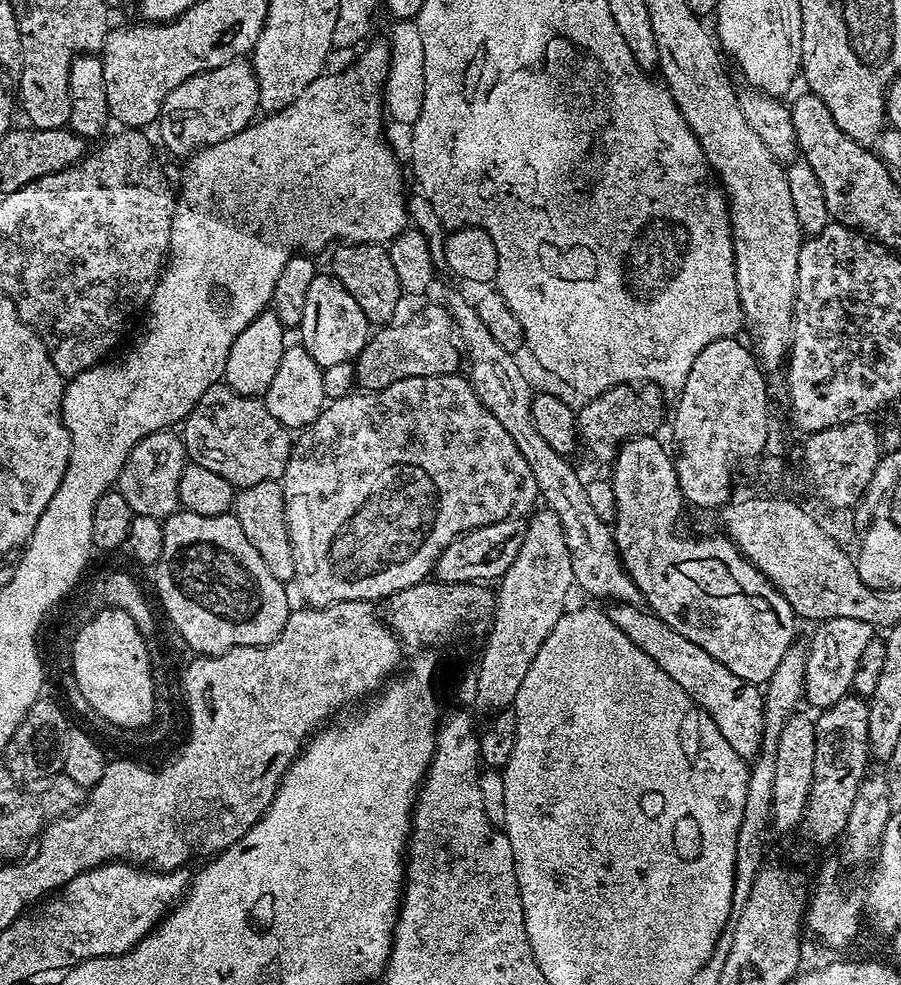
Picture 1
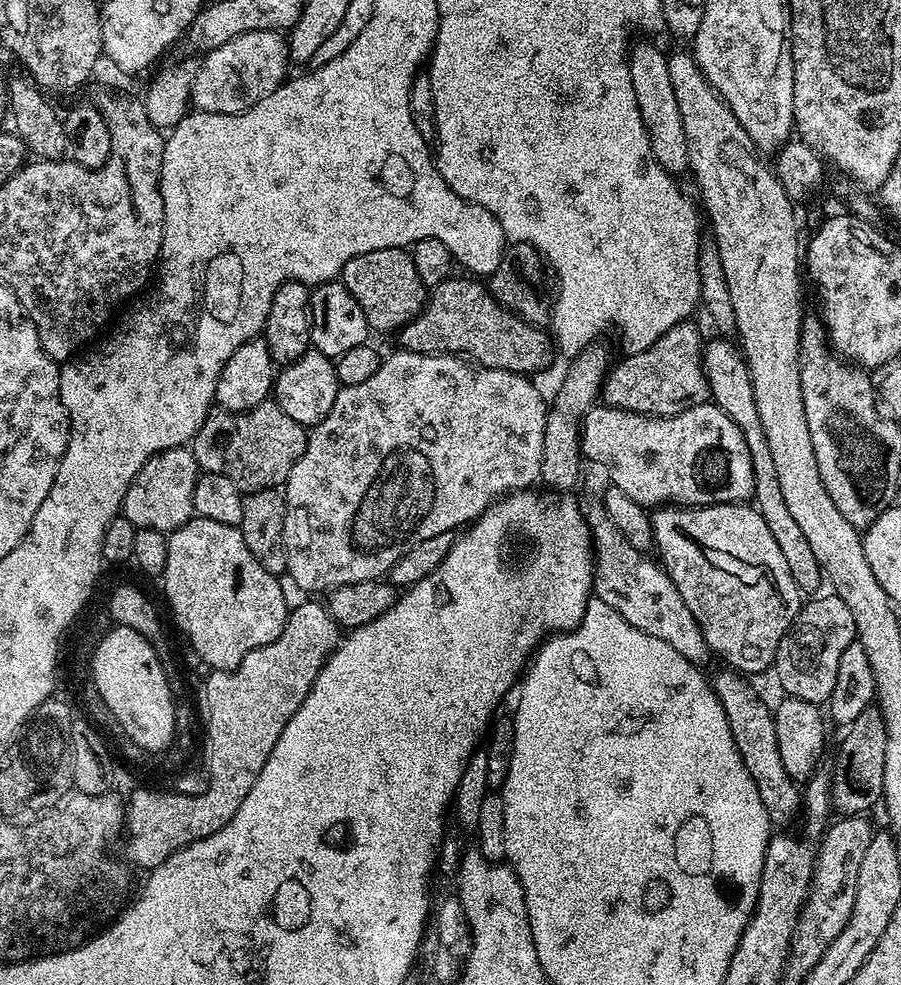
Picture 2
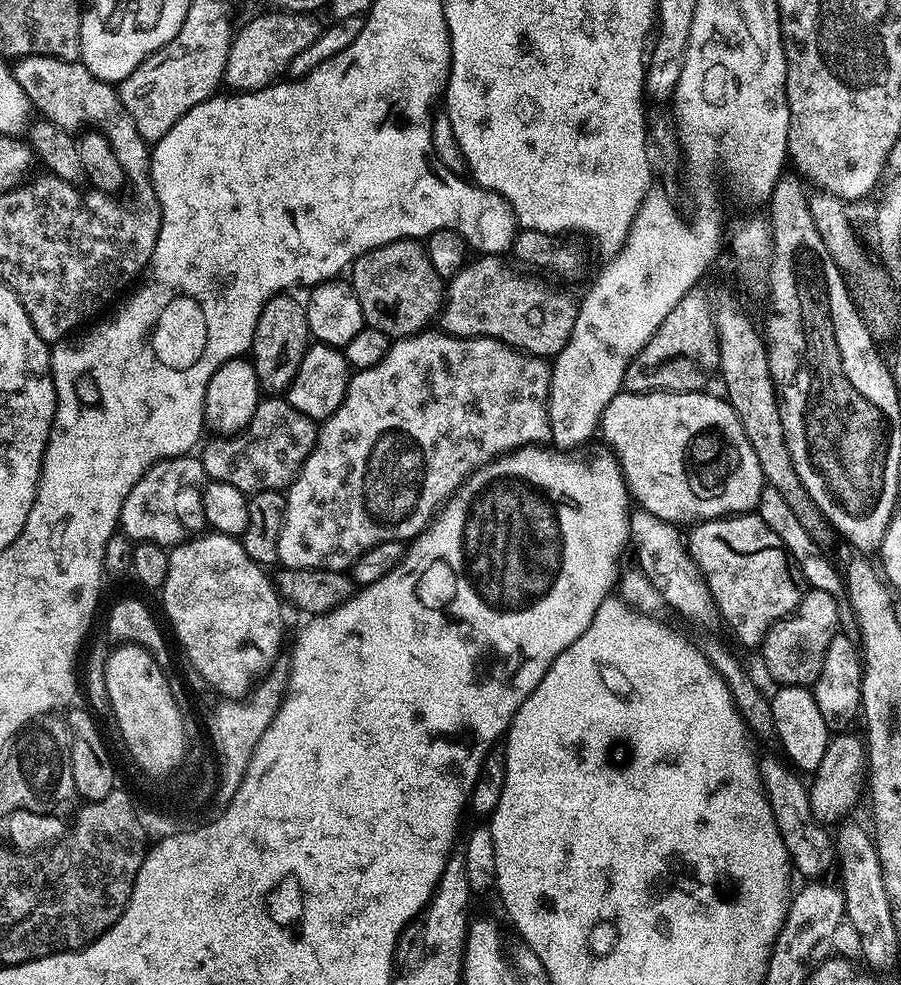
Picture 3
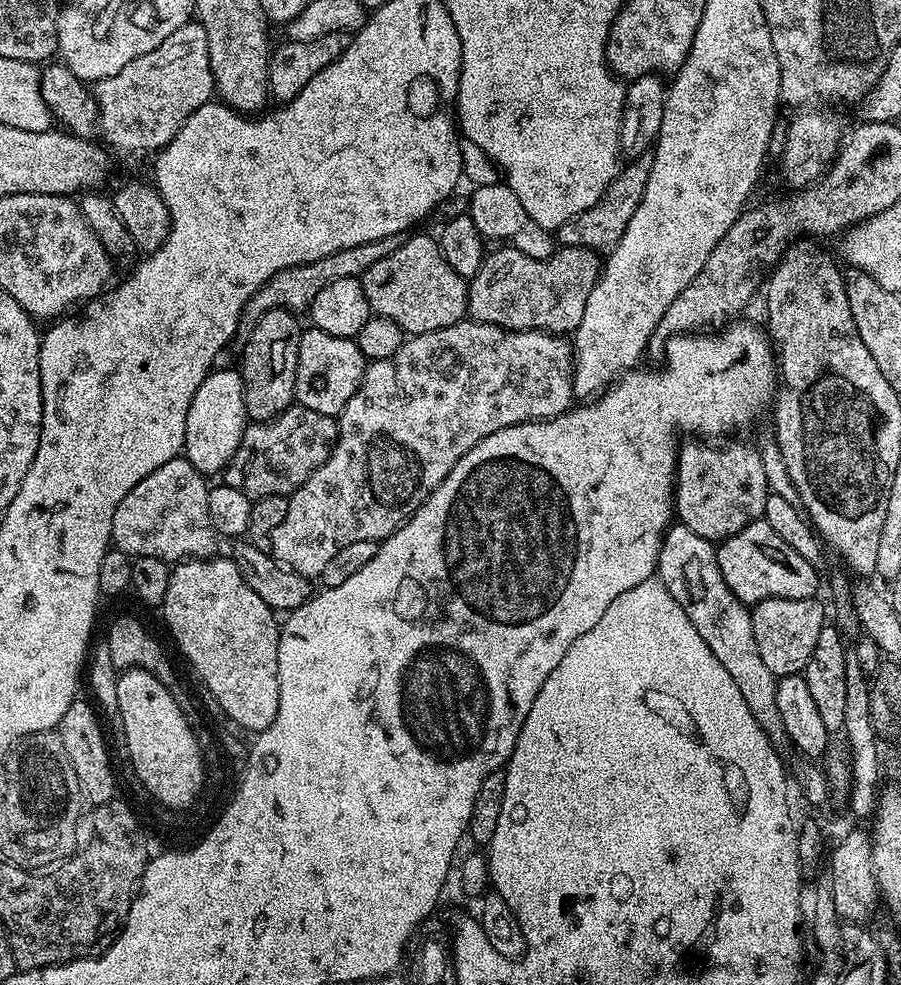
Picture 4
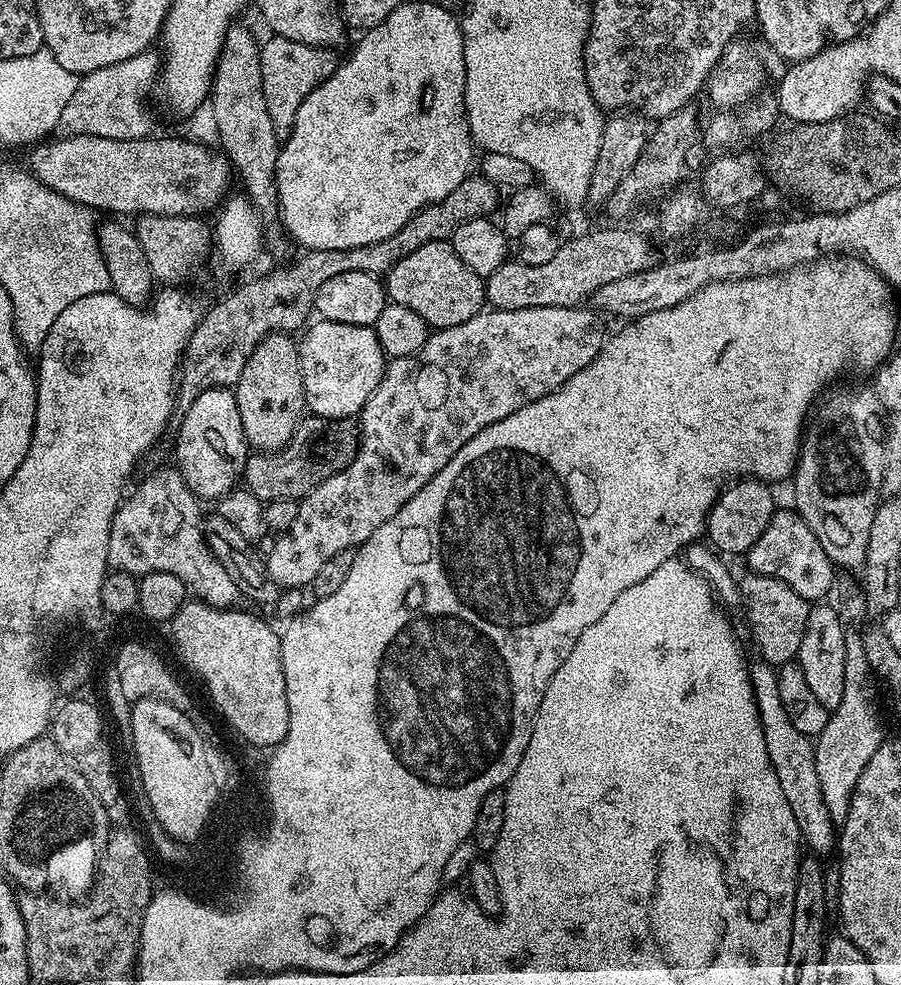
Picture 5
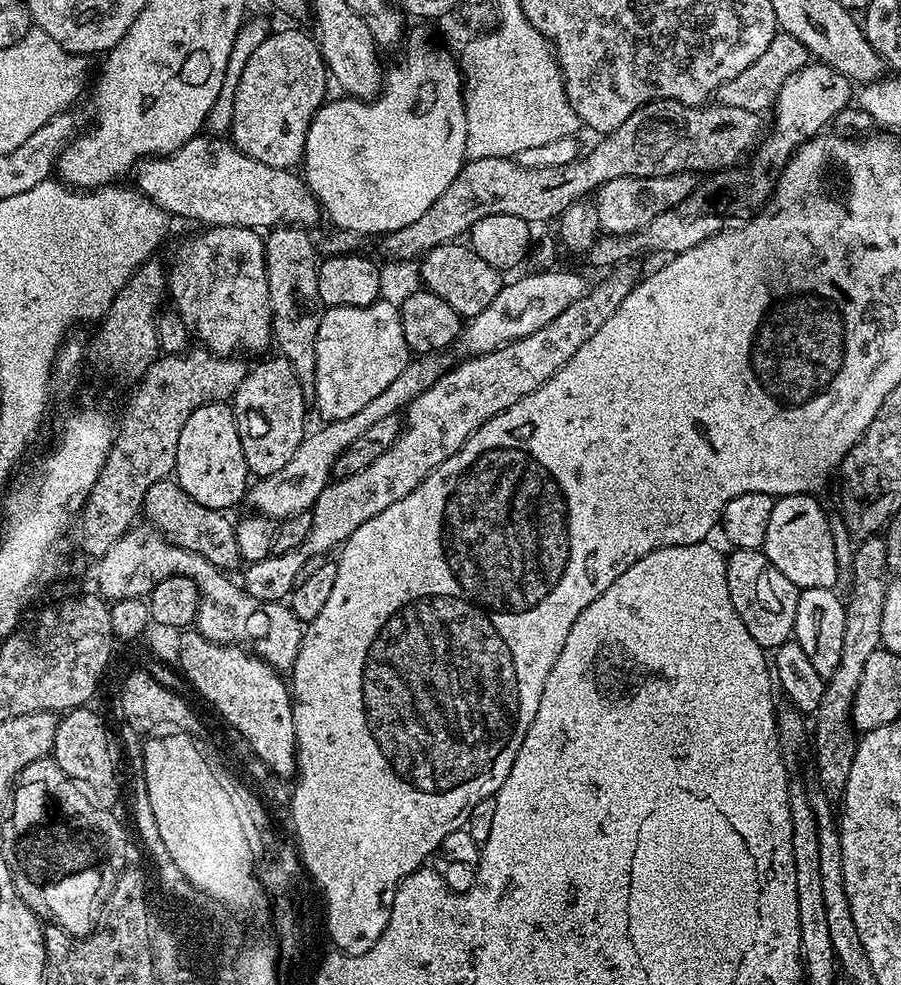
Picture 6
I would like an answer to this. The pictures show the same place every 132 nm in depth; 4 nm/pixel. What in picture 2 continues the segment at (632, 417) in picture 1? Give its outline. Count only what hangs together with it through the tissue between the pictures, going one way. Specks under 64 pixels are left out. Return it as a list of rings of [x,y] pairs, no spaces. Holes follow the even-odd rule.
[[[692,322],[676,324],[646,350],[625,355],[625,360],[605,375],[603,403],[609,408],[641,412],[643,416],[673,416],[684,408],[705,403],[710,393],[704,373],[704,346]]]

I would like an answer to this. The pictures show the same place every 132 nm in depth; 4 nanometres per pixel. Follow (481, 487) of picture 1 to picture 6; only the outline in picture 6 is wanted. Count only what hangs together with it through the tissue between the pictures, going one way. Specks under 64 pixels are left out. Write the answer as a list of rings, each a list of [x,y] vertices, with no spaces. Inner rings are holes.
[[[632,262],[615,265],[601,284],[593,283],[585,296],[566,306],[566,310],[562,310],[558,318],[546,322],[542,330],[534,330],[534,334],[526,334],[526,338],[518,338],[493,352],[461,359],[461,364],[453,368],[451,365],[434,382],[434,386],[408,403],[403,413],[405,416],[402,416],[400,436],[390,450],[374,458],[366,470],[326,484],[311,508],[314,523],[302,551],[291,553],[290,558],[276,554],[263,564],[249,567],[242,579],[243,587],[259,600],[283,601],[305,571],[304,554],[320,556],[332,547],[335,549],[343,545],[348,535],[362,526],[362,522],[370,522],[370,518],[382,514],[386,506],[394,506],[394,502],[406,498],[410,490],[418,487],[443,460],[458,451],[486,421],[514,406],[514,402],[526,398],[526,394],[538,390],[538,386],[542,386],[576,353],[582,342],[594,338],[594,334],[602,330],[602,322],[606,322],[610,314],[618,310],[622,298],[632,292],[632,275],[635,272]]]

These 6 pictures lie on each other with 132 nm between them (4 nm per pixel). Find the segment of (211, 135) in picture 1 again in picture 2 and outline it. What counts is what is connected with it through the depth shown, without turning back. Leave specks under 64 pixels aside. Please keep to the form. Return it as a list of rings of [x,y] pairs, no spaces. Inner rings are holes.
[[[270,28],[238,34],[222,46],[207,49],[203,56],[204,61],[200,69],[195,69],[192,78],[191,107],[198,112],[238,114],[250,110],[250,106],[262,102],[266,94],[274,94],[277,86],[289,75],[287,39]]]

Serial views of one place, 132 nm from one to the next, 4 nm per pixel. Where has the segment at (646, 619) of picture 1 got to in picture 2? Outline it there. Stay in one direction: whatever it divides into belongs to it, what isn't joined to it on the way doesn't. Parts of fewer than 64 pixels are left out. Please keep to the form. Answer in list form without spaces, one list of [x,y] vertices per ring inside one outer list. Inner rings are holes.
[[[723,670],[724,672],[720,672],[715,677],[714,675],[711,677],[710,683],[712,686],[712,689],[716,691],[716,697],[718,698],[718,702],[722,702],[722,710],[726,710],[726,722],[730,722],[730,734],[734,738],[734,742],[738,746],[738,750],[742,754],[742,758],[746,761],[748,761],[751,769],[752,769],[752,777],[759,782],[760,786],[760,793],[762,794],[762,798],[764,799],[764,805],[768,807],[769,813],[776,814],[776,812],[796,812],[799,813],[802,808],[802,796],[801,793],[798,791],[797,785],[793,783],[793,781],[784,778],[780,779],[780,777],[784,776],[784,767],[782,766],[782,762],[780,761],[780,755],[778,754],[778,734],[774,730],[774,712],[771,707],[767,708],[766,705],[764,705],[764,700],[762,697],[759,696],[758,693],[755,692],[754,689],[751,688],[750,685],[747,684],[745,677],[741,675],[741,673],[735,671],[735,670]],[[763,776],[778,776],[778,778],[781,780],[763,780]]]

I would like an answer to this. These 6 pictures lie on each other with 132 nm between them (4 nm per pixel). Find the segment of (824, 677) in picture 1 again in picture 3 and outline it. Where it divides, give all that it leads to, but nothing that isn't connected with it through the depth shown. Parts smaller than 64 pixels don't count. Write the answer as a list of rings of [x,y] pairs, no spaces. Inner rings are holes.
[[[808,588],[801,595],[800,604],[789,616],[783,616],[764,636],[758,653],[764,659],[764,668],[777,681],[777,685],[799,684],[815,685],[818,674],[822,672],[822,662],[826,656],[826,646],[830,646],[830,638],[838,634],[838,608],[834,606],[834,598],[826,594],[826,590]]]

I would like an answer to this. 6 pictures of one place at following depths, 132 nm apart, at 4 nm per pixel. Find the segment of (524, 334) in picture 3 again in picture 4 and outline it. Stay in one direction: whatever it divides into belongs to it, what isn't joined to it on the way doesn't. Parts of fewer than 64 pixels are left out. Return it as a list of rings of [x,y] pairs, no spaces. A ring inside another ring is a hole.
[[[500,246],[497,252],[489,251],[480,269],[468,280],[468,316],[479,324],[493,324],[509,328],[511,332],[550,332],[572,334],[582,322],[582,310],[590,290],[594,290],[596,277],[602,271],[602,260],[588,248],[561,247],[545,260],[528,258],[514,247]]]

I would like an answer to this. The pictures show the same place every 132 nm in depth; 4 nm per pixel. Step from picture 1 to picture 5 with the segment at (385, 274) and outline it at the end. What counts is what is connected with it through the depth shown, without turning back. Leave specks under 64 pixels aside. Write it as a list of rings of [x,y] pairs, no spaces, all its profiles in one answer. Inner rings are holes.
[[[435,240],[426,242],[426,246],[418,246],[414,254],[406,254],[406,258],[398,262],[398,266],[390,269],[386,277],[386,296],[391,303],[414,310],[414,314],[421,316],[433,329],[439,330],[470,322],[470,318],[478,315],[486,304],[484,285],[485,281],[474,274],[474,270],[470,270],[470,266],[462,262],[462,258],[458,258],[449,241]]]

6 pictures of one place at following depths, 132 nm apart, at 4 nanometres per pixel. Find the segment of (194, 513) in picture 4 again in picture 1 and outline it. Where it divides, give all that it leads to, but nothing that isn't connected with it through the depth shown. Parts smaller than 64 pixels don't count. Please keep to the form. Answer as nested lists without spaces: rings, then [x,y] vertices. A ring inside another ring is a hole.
[[[179,431],[155,432],[138,442],[126,458],[126,466],[120,468],[118,490],[132,513],[146,518],[158,518],[161,522],[173,516],[180,508],[178,478],[186,463],[184,438]]]

